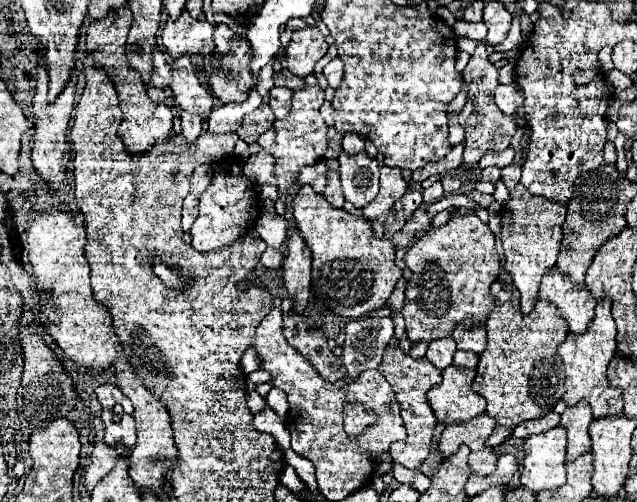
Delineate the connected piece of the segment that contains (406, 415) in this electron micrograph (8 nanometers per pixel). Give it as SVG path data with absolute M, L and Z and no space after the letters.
M388 346L384 352L384 358L378 366L378 370L382 372L382 376L388 380L388 384L392 386L398 404L400 404L400 416L404 418L404 426L406 426L406 440L395 441L390 445L389 452L392 454L392 460L406 466L406 468L420 468L420 464L424 462L424 458L430 452L430 442L432 442L432 430L436 426L436 416L426 400L426 394L430 388L434 388L436 384L440 384L442 380L442 370L438 370L436 366L432 366L426 358L414 360L408 354L402 352L400 346Z

